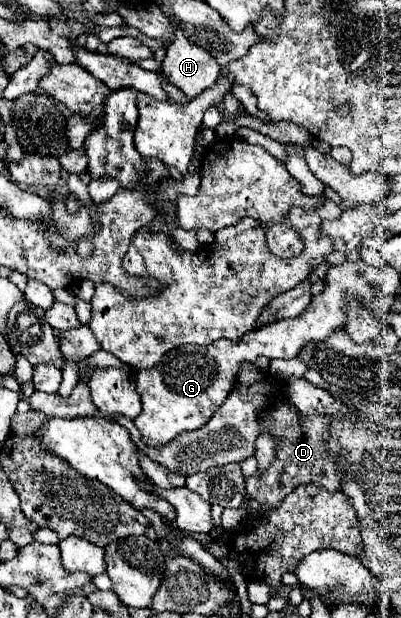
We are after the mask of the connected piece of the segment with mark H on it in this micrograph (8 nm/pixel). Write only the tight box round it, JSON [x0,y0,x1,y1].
[162,29,220,99]

